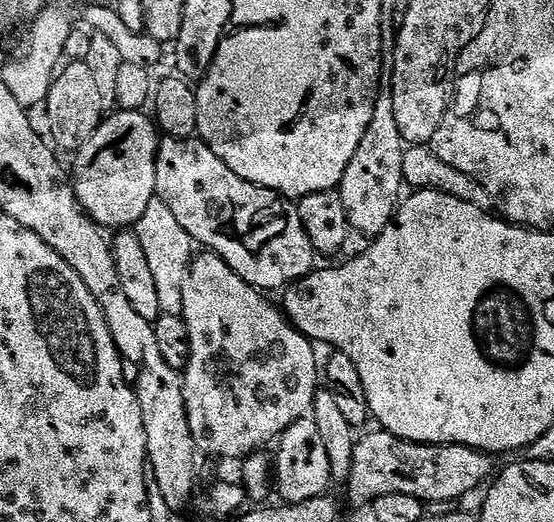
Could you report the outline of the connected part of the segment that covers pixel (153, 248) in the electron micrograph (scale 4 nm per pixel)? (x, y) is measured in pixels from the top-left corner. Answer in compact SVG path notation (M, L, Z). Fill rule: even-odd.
M157 196L149 202L145 215L136 222L133 232L141 242L141 248L148 257L149 268L152 269L153 280L156 281L157 298L160 301L162 314L182 317L184 308L184 280L190 270L191 260L195 254L195 242L185 232L185 228L177 221L177 216L169 206Z

